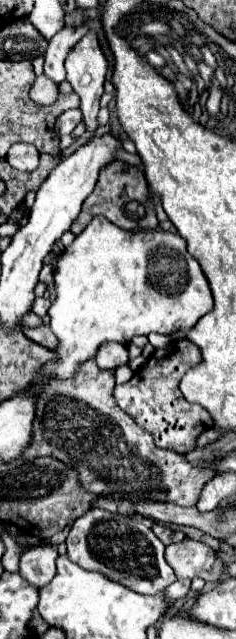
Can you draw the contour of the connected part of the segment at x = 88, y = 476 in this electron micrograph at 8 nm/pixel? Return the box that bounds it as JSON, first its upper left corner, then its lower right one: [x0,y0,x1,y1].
[24,358,216,506]

